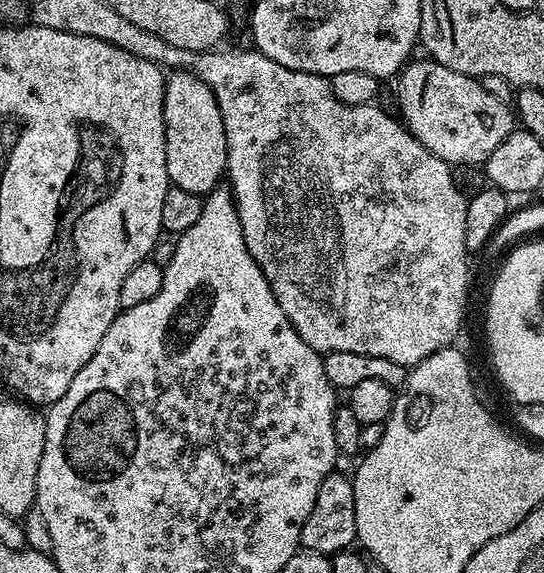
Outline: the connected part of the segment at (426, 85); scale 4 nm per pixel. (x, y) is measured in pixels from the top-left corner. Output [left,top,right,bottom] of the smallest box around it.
[396,60,514,167]

